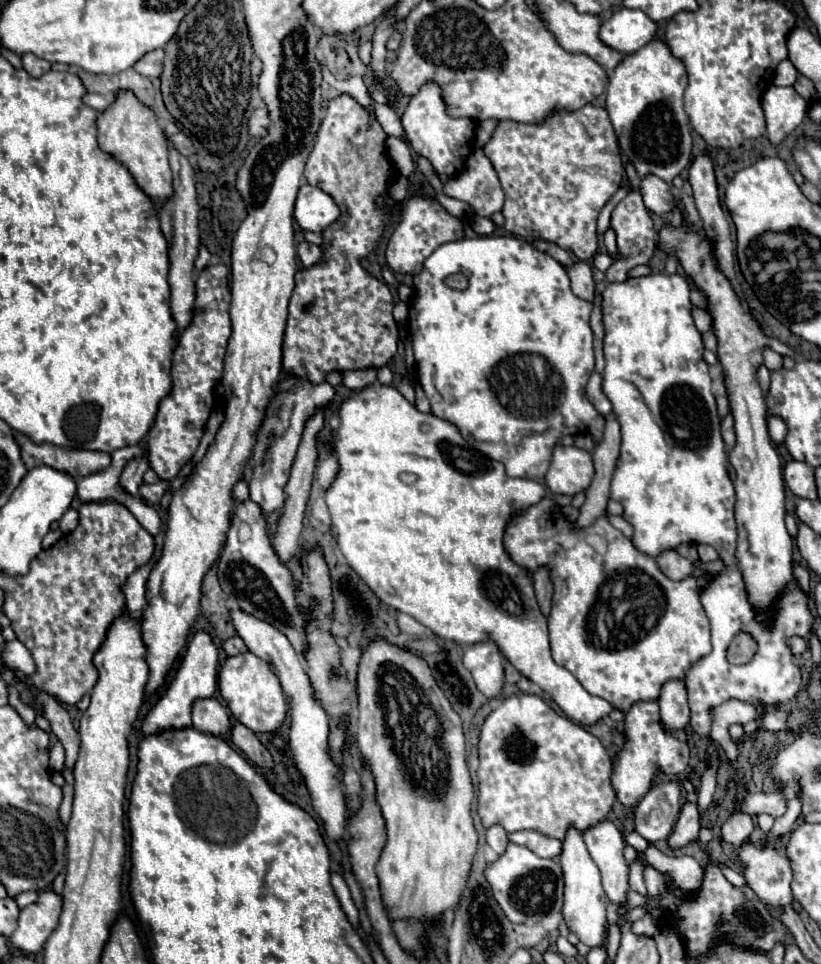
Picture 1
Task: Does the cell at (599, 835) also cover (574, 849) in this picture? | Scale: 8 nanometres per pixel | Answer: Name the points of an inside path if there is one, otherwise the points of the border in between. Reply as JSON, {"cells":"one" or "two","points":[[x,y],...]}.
{"cells":"two","points":[[583,833],[586,848],[592,860],[600,869],[602,888],[610,904]]}

